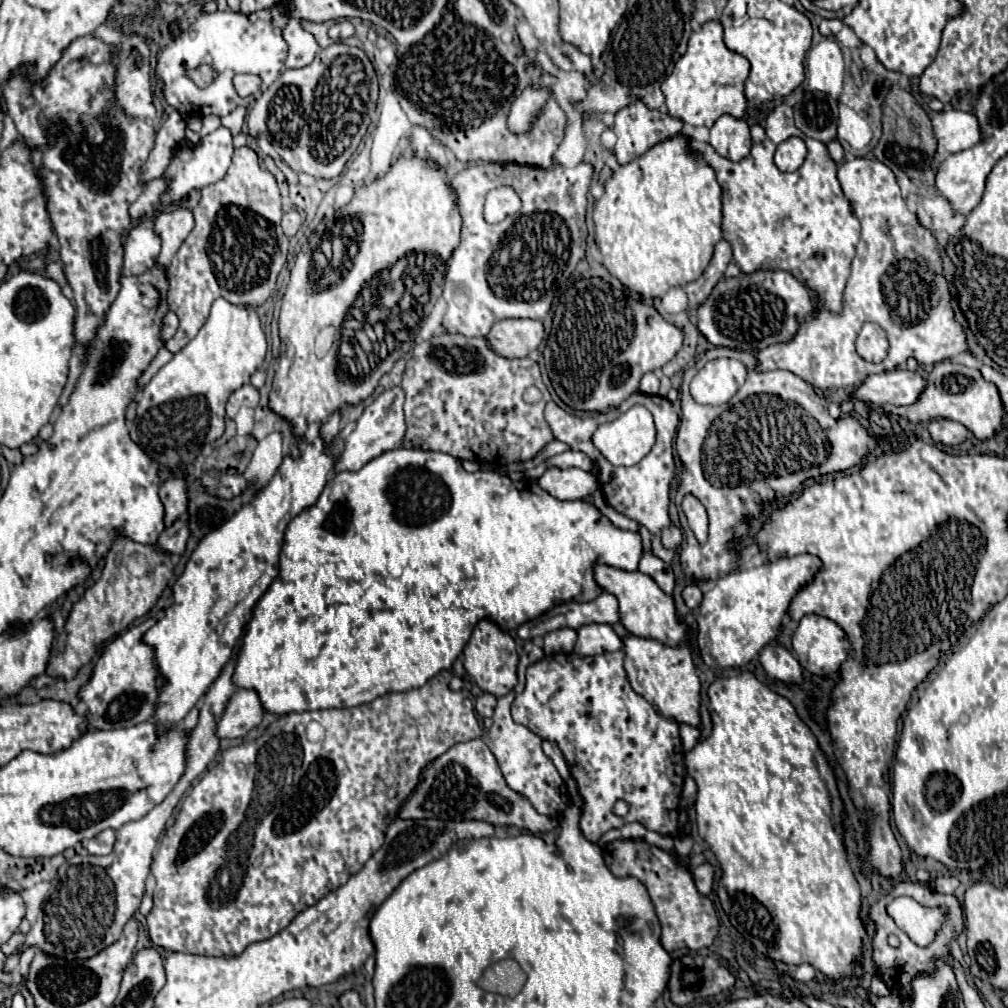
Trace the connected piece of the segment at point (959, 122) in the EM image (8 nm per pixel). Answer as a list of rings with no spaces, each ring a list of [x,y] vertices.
[[[955,109],[939,111],[931,117],[931,125],[937,139],[937,153],[941,157],[969,149],[981,139],[979,123],[973,113]]]

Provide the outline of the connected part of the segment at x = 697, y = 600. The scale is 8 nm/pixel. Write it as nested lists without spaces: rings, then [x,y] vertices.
[[[690,584],[683,589],[682,597],[686,605],[694,610],[699,607],[703,599],[703,593],[696,584]]]

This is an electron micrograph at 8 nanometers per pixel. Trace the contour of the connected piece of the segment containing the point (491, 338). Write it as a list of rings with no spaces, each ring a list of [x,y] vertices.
[[[503,319],[491,327],[485,339],[501,357],[527,357],[543,339],[543,323],[535,319]]]

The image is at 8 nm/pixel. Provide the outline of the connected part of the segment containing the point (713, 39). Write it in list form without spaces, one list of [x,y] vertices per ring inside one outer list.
[[[707,21],[699,31],[693,31],[685,55],[675,63],[673,73],[663,81],[661,89],[667,101],[671,117],[679,117],[683,123],[693,127],[711,127],[721,115],[729,113],[733,117],[743,117],[745,101],[745,81],[749,75],[749,61],[727,49],[723,43],[723,27],[719,21]]]

